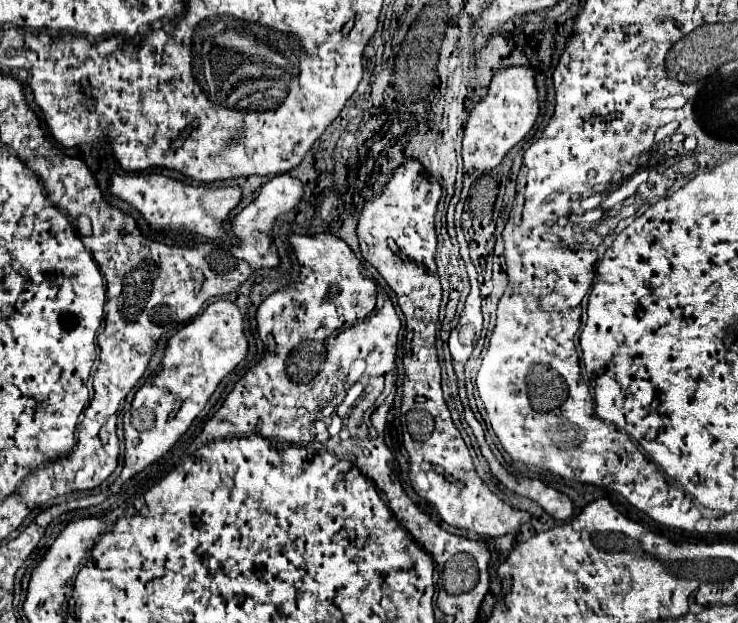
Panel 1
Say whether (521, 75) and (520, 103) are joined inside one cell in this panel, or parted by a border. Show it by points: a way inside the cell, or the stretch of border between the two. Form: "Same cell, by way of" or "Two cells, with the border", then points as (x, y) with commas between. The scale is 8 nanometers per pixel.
Same cell, by way of (522, 89)

